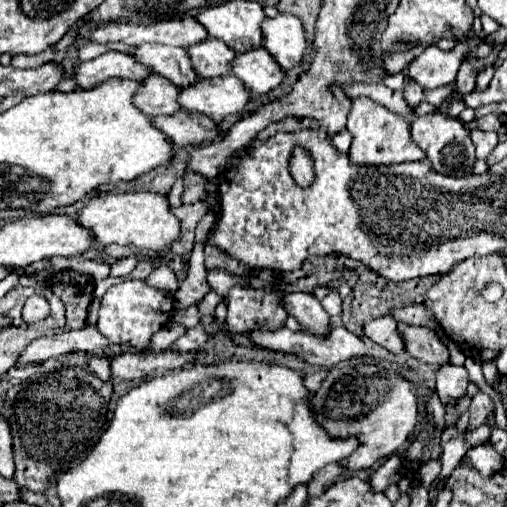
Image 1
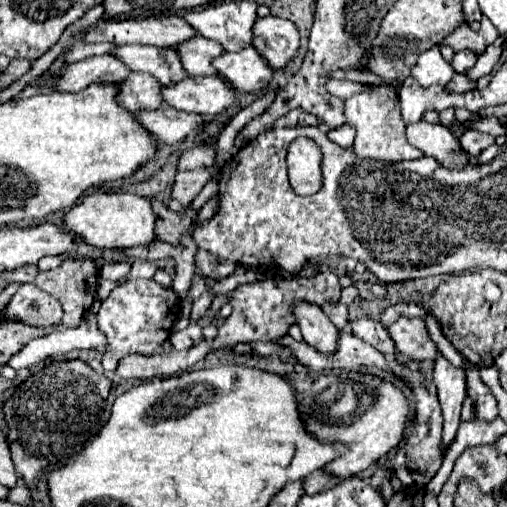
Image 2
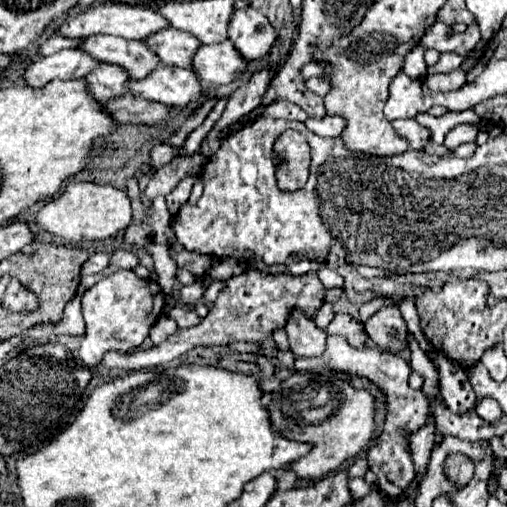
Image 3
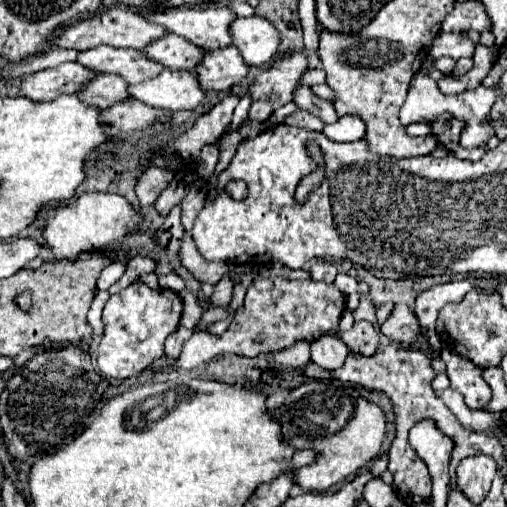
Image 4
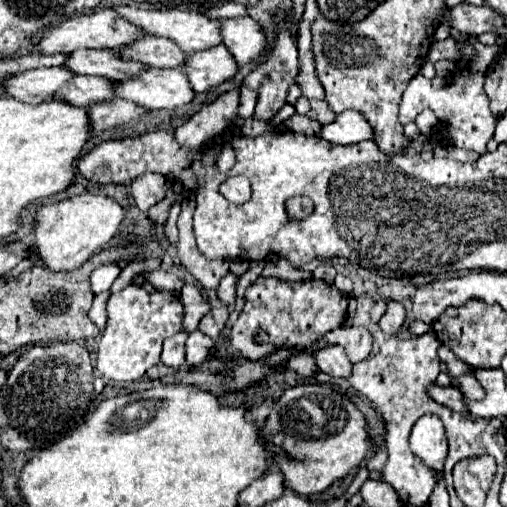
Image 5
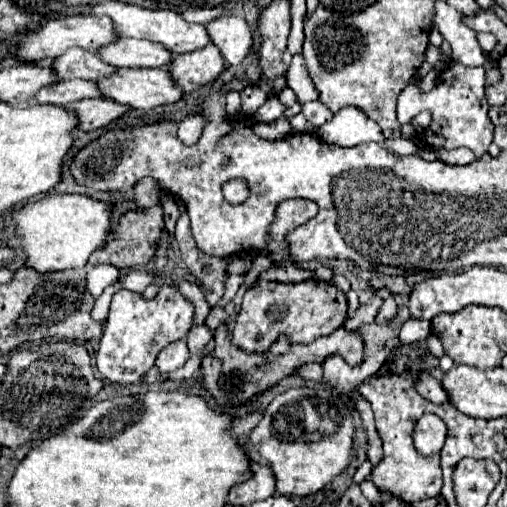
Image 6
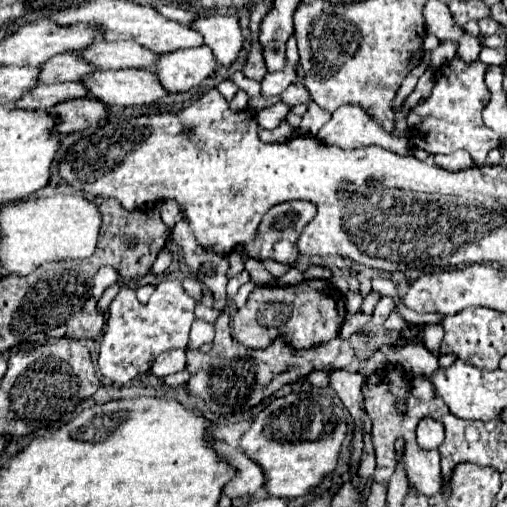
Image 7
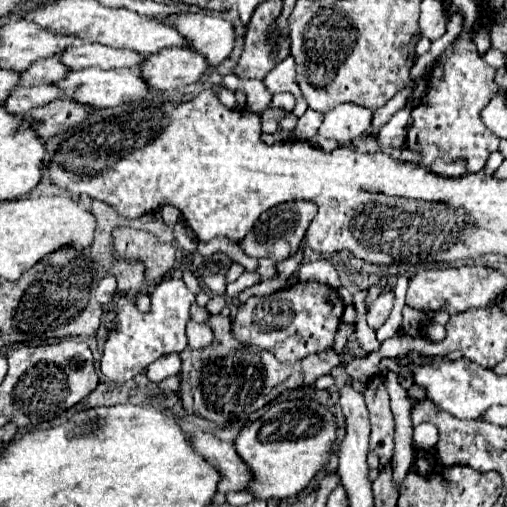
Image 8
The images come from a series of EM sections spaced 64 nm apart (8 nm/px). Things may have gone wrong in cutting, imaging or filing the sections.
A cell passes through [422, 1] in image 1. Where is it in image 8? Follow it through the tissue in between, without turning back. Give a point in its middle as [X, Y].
[360, 51]

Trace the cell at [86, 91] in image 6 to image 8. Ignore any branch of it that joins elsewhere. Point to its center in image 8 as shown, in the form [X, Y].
[25, 99]

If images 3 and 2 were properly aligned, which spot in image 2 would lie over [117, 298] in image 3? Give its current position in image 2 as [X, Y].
[135, 306]

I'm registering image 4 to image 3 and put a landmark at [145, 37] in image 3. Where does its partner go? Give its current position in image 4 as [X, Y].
[159, 45]

